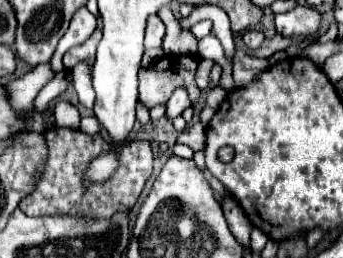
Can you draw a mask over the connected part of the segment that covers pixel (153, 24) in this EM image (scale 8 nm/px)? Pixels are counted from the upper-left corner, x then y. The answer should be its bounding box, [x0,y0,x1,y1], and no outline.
[145,17,165,47]

